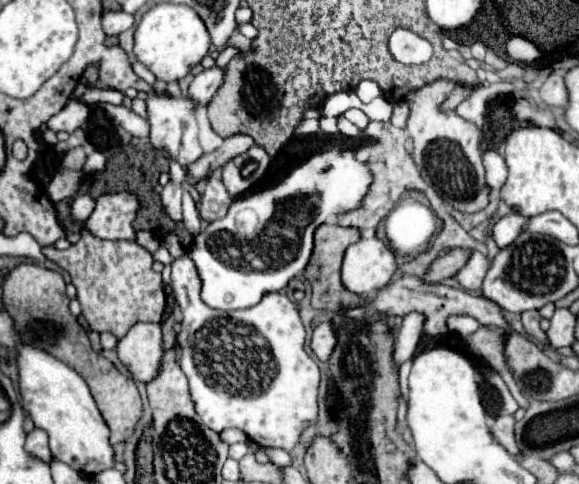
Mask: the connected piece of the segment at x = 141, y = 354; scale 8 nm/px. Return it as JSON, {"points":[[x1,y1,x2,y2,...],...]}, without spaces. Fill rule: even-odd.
{"points":[[152,322,134,324,118,342,118,356,134,380,150,382,158,374,162,350,162,328]]}

